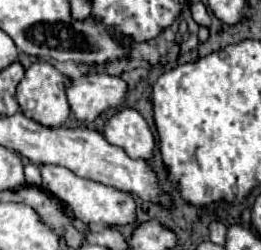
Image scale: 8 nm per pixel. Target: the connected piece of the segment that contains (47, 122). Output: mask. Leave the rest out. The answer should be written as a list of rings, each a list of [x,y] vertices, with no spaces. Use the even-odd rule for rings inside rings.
[[[42,60],[34,62],[26,70],[22,82],[18,84],[18,92],[16,92],[22,114],[36,120],[42,126],[52,126],[52,128],[64,126],[70,118],[70,104],[66,100],[66,86],[70,86],[70,78],[64,76],[54,64],[42,62]]]

